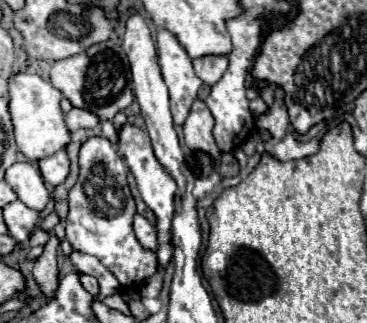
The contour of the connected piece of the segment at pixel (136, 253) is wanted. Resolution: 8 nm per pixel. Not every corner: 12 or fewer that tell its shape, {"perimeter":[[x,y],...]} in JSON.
{"perimeter":[[106,137],[80,147],[66,237],[124,289],[156,273],[132,229],[128,167]]}

